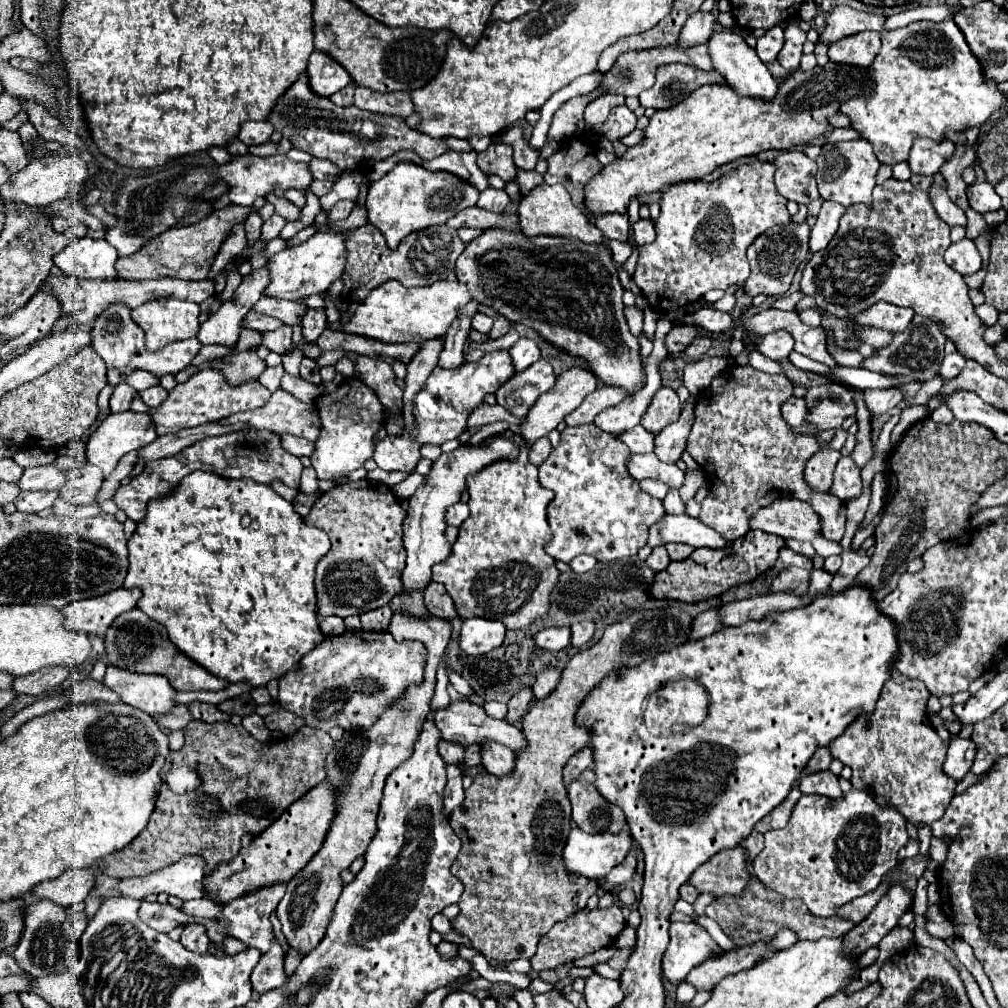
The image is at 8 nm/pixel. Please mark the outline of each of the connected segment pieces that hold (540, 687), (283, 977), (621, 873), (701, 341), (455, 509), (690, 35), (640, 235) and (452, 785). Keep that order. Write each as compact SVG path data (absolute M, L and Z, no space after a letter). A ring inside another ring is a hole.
M549 669L549 671L543 671L541 675L537 675L537 681L533 685L535 697L537 699L549 697L549 693L553 693L553 689L559 685L559 679L561 679L561 673L557 669Z
M273 937L273 945L265 957L257 963L257 969L251 973L251 985L255 991L263 993L269 989L277 989L287 981L287 973L283 967L283 949L279 945L279 939Z
M633 843L633 849L629 851L629 857L625 857L625 861L621 865L617 865L607 877L605 877L605 883L601 885L605 891L611 891L613 887L617 885L623 885L627 883L633 873L635 873L635 865L637 865L637 845Z
M699 337L699 339L695 339L695 341L685 349L685 355L687 355L689 359L701 359L701 357L707 353L709 347L711 347L711 341L709 341L707 337Z
M455 503L445 513L445 523L459 527L469 517L469 507L465 503Z
M703 11L693 13L693 17L689 17L685 27L681 29L679 45L681 47L691 47L691 45L707 43L711 33L713 33L713 25L715 25L713 13L703 13Z
M639 219L633 225L633 233L635 233L635 241L637 245L647 245L655 241L655 225L651 219Z
M447 765L447 785L445 785L445 793L443 793L443 805L445 805L445 817L449 817L449 813L461 805L461 801L465 799L463 793L463 775L457 767Z

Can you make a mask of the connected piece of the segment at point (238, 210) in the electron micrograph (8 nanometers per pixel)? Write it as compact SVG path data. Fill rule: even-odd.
M227 205L223 209L213 211L209 217L183 227L173 227L159 237L151 239L141 251L133 257L119 257L117 259L117 277L119 279L161 279L161 277L179 277L179 279L193 279L201 281L209 275L213 261L221 249L221 245L229 239L235 225L245 223L247 217L253 213L251 207L241 205Z

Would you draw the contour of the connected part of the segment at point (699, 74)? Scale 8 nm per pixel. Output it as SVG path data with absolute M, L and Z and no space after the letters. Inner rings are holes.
M683 63L659 65L655 85L643 91L639 95L639 101L641 101L641 107L667 109L681 103L697 87L707 83L723 83L723 81L725 77L721 77L721 73L717 71L701 71L693 65L689 67Z

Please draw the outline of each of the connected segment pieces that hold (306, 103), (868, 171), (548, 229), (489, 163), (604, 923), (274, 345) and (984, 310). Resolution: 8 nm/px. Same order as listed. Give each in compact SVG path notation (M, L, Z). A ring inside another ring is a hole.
M305 73L275 101L275 107L271 109L267 121L275 131L289 139L295 149L301 149L317 159L333 161L341 171L371 169L373 163L379 163L401 149L411 149L423 159L435 159L447 151L445 143L433 137L425 137L425 133L417 133L417 129L409 127L403 117L389 117L381 113L377 115L361 111L355 105L339 107L333 105L333 101L327 97L317 97L317 93L309 89L309 79L305 77ZM365 123L373 125L375 131L371 135L363 133Z
M841 141L841 143L825 143L817 157L817 185L823 199L837 201L845 207L853 203L871 205L871 191L875 187L875 175L879 171L879 161L873 157L873 149L869 141Z
M547 183L537 185L529 195L523 197L517 211L521 231L527 237L551 235L551 237L577 237L583 243L607 243L607 237L587 219L587 215L581 209L573 205L567 189L561 185L547 185Z
M491 143L485 151L479 153L479 159L483 159L483 173L495 173L503 181L513 181L517 175L513 149L505 143Z
M613 905L609 909L595 909L595 911L587 911L581 909L577 913L573 913L569 919L553 925L553 929L541 937L539 945L537 945L537 953L531 957L531 971L539 973L543 969L555 969L561 963L569 963L577 957L585 957L591 955L611 943L615 943L617 935L625 929L625 917L621 913L619 905Z
M281 327L269 333L263 333L263 345L269 351L275 351L279 355L287 353L291 349L291 329L289 327Z
M979 305L979 307L975 307L975 311L977 311L977 315L981 317L981 321L985 323L985 325L995 325L997 323L997 311L993 309L993 307L989 307L989 305Z

